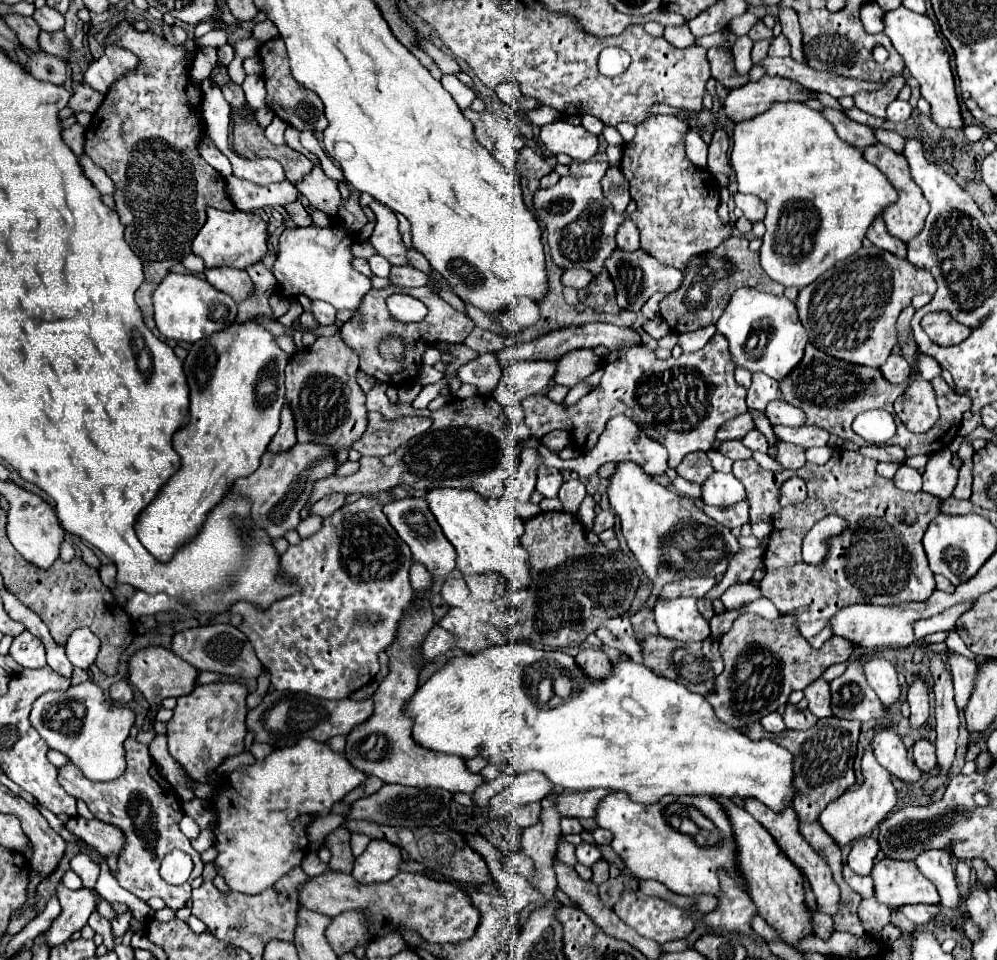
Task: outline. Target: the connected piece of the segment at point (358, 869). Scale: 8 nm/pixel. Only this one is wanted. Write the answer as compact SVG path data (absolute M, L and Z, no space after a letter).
M376 838L356 858L352 876L362 884L386 882L400 872L400 862L402 862L400 848L392 846L390 842L384 842L382 838Z

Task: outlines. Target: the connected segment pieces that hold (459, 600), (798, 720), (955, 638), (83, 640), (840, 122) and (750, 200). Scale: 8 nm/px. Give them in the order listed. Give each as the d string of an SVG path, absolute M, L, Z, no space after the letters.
M448 578L444 584L442 584L442 590L440 590L440 596L444 598L444 602L448 606L462 606L464 600L468 598L468 586L466 582L460 578Z
M786 704L782 718L786 728L794 728L794 730L806 730L818 722L818 718L810 710L798 710L794 704Z
M956 629L947 633L945 643L951 650L954 650L963 656L970 658L970 660L973 660L977 666L981 664L976 660L976 655L971 652L971 650L964 644L963 640L961 640Z
M86 628L74 630L66 642L66 656L68 660L82 670L88 670L98 654L100 648L100 640Z
M822 108L822 112L824 112L824 118L834 126L836 134L838 134L844 142L848 142L848 144L852 144L852 146L856 146L856 148L860 148L860 150L876 142L870 126L850 120L850 118L848 118L844 112L840 112L840 110Z
M738 192L738 194L734 196L734 200L736 200L736 206L744 212L744 216L746 216L750 222L760 222L760 220L764 218L764 214L766 214L766 204L764 204L760 198Z

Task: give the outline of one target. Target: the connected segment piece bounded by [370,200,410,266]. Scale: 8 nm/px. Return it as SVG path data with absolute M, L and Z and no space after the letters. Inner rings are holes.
M376 200L370 204L370 210L376 216L374 232L370 236L370 244L374 246L374 250L394 266L410 266L394 212Z

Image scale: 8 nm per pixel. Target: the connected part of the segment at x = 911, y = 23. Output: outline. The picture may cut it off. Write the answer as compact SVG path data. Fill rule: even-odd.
M900 6L896 10L886 12L882 16L882 24L884 24L884 34L890 38L892 46L902 56L910 74L918 80L920 90L922 90L922 98L926 98L930 102L932 120L944 128L962 128L964 124L962 124L960 106L958 106L958 98L956 98L956 90L954 90L950 56L946 54L944 42L936 34L934 22L924 14L916 14L908 8Z

